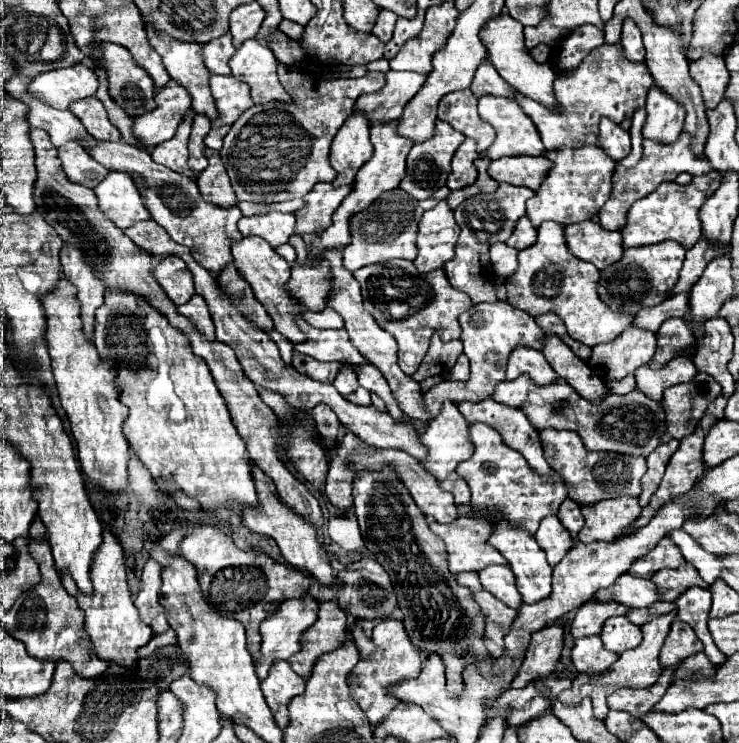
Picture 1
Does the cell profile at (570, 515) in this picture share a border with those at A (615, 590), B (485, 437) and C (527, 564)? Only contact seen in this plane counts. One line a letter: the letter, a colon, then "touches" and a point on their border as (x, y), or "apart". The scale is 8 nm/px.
A: apart
B: touches (559, 505)
C: apart

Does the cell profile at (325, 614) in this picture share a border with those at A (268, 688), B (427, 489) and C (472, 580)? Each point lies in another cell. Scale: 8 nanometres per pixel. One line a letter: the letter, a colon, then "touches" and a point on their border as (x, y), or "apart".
A: touches (294, 669)
B: apart
C: apart

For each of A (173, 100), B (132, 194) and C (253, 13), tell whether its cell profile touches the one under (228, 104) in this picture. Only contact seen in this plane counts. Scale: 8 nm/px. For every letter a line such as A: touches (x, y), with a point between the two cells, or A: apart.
A: apart
B: apart
C: apart

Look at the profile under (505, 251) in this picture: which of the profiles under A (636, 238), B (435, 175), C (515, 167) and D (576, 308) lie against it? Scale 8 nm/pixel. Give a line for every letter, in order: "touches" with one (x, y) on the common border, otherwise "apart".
A: apart
B: apart
C: apart
D: touches (516, 269)

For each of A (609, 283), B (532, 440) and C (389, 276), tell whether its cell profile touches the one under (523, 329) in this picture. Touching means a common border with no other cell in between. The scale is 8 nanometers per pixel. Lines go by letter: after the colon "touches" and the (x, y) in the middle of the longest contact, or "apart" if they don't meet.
A: apart
B: touches (474, 402)
C: touches (459, 322)

